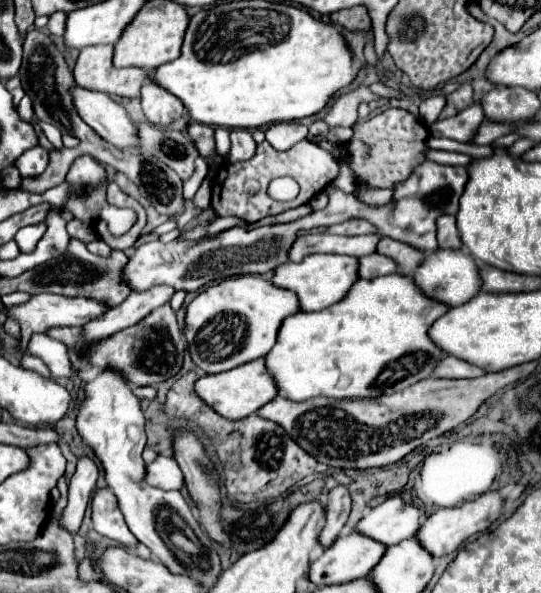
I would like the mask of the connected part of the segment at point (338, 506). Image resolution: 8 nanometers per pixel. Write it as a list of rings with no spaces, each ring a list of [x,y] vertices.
[[[337,486],[333,490],[329,490],[329,498],[327,498],[327,518],[323,524],[323,530],[319,532],[319,542],[323,548],[331,546],[335,542],[335,538],[339,536],[339,532],[343,530],[347,516],[351,510],[351,496],[349,490],[343,486]]]

